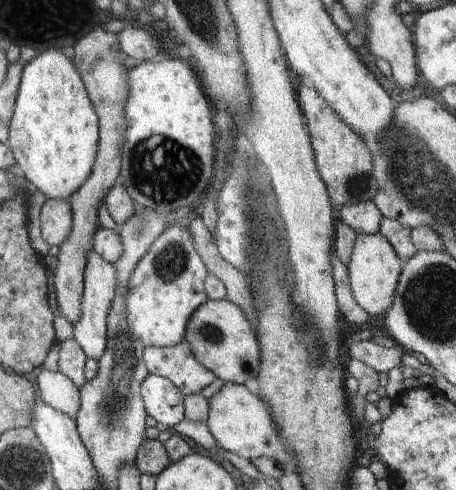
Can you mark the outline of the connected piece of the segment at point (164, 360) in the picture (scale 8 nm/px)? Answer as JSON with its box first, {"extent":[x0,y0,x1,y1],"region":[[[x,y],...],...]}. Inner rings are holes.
{"extent":[143,339,217,396],"region":[[[185,339],[172,347],[147,347],[143,358],[150,376],[169,379],[185,396],[199,394],[217,379],[192,355]]]}

